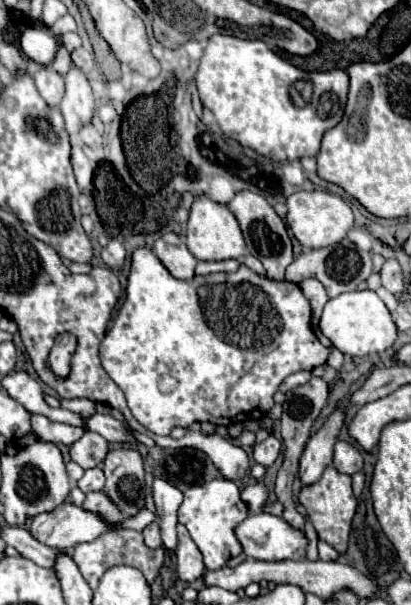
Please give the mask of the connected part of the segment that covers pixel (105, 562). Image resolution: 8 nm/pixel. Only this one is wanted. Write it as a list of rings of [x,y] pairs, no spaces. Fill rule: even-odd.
[[[113,529],[109,533],[103,533],[101,537],[97,537],[95,541],[89,541],[89,543],[79,543],[75,545],[75,553],[73,553],[73,561],[79,565],[79,571],[81,575],[85,577],[85,581],[89,583],[91,589],[97,589],[103,573],[115,565],[129,565],[129,567],[135,567],[139,569],[147,583],[153,585],[161,567],[163,567],[163,549],[149,549],[145,543],[143,543],[143,535],[139,531],[133,531],[133,529]]]

